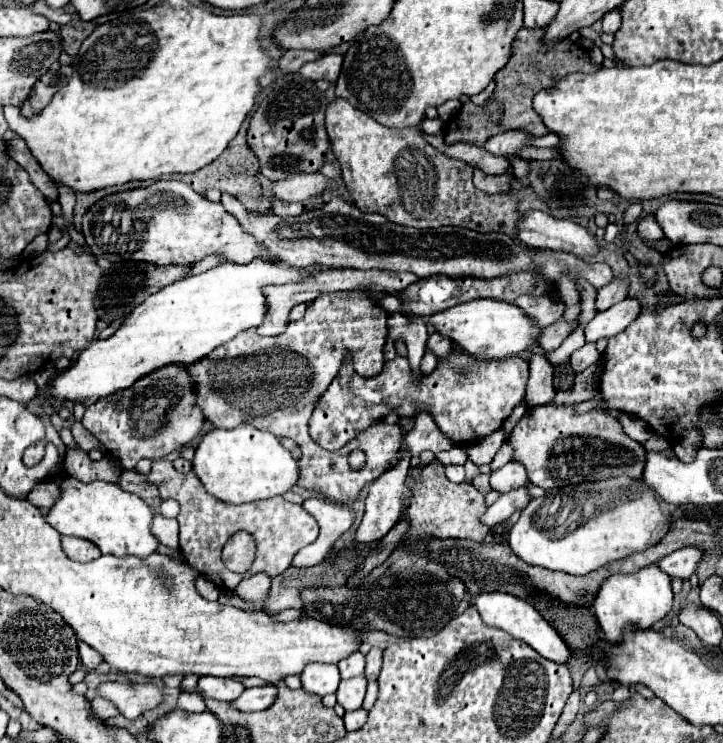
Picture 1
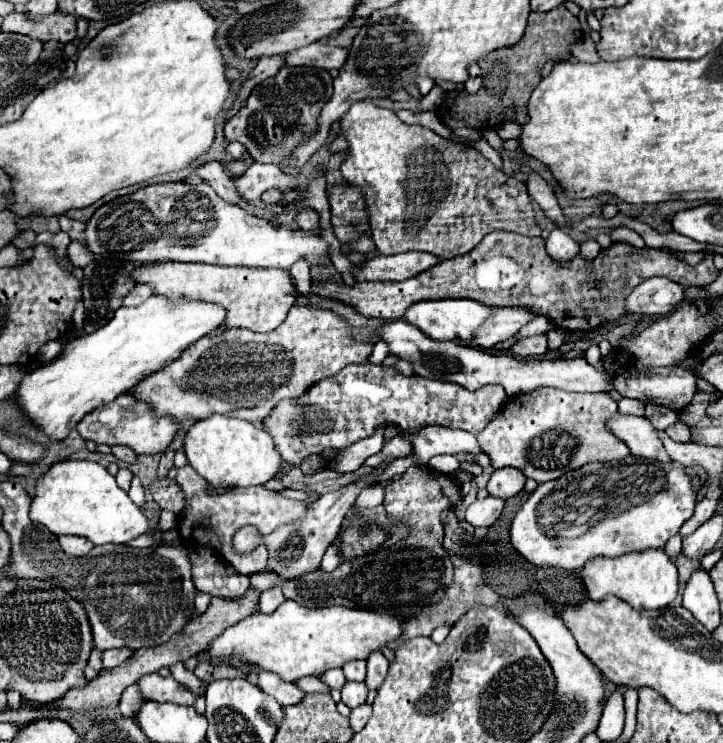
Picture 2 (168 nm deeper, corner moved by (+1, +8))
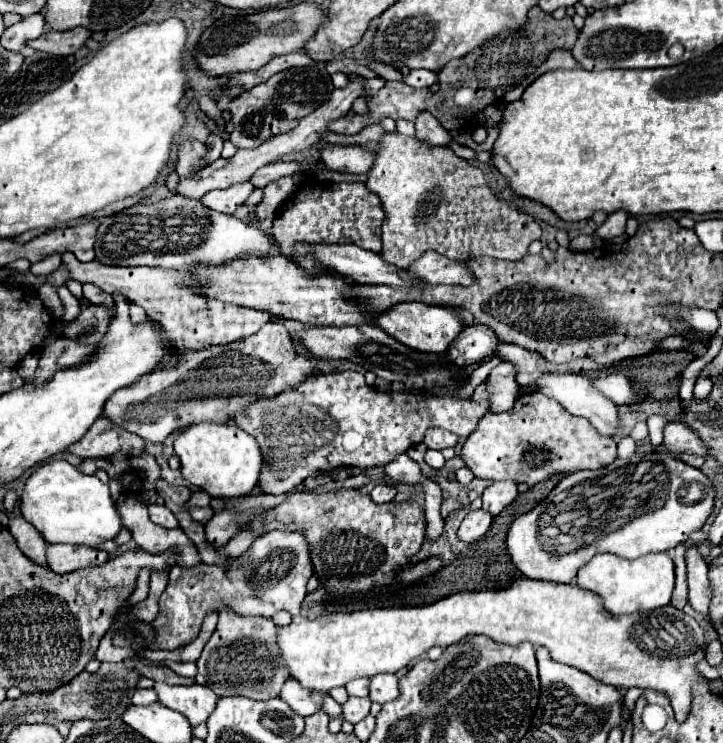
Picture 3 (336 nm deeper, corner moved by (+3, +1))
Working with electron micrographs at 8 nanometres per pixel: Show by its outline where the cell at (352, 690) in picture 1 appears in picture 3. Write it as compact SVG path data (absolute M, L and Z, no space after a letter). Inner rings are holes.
M349 698L345 704L343 704L343 718L351 724L357 724L361 722L367 714L369 714L369 706L371 706L371 700L369 698Z

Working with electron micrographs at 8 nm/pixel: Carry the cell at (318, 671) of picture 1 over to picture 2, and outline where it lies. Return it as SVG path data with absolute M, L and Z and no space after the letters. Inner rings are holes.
M331 669L331 671L325 671L321 675L321 679L331 687L331 689L341 689L345 685L345 675L341 669Z

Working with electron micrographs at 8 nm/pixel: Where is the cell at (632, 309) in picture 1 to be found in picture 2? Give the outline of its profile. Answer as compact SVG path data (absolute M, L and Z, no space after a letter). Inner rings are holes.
M651 277L627 297L627 311L637 315L669 315L681 301L685 301L685 289L679 283L667 277Z

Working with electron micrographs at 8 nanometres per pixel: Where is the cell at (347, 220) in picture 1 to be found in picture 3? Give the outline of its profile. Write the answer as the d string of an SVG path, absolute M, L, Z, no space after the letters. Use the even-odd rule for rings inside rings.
M197 140L181 142L177 174L179 176L197 176L201 172L201 164L205 162L205 156L207 156L205 144L201 144Z

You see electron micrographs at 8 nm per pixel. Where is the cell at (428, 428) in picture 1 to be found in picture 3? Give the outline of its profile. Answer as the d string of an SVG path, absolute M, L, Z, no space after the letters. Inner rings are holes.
M303 530L267 532L253 542L253 546L249 548L249 554L251 554L251 560L247 564L233 566L229 570L223 570L219 566L207 566L207 564L199 564L197 568L191 568L191 570L185 570L181 566L173 566L169 572L169 584L159 598L159 616L153 622L157 632L167 636L167 638L157 638L151 648L175 650L179 646L193 642L201 630L205 614L211 610L217 612L223 604L229 604L229 608L233 608L237 614L249 614L249 616L271 618L279 610L287 610L293 616L299 614L299 606L307 594L307 582L313 576L313 564L309 558L309 542L305 538L305 532Z

